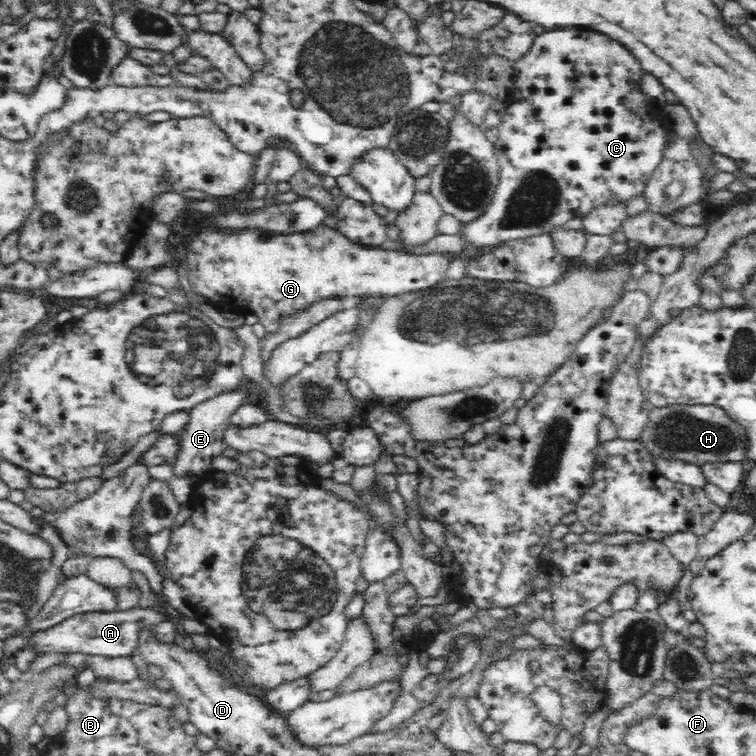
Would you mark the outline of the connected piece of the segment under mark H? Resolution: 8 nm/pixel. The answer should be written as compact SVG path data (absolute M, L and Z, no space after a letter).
M716 404L654 408L639 439L653 457L680 459L700 466L705 462L741 462L748 454L748 429Z

